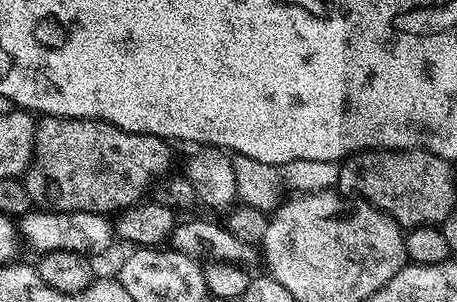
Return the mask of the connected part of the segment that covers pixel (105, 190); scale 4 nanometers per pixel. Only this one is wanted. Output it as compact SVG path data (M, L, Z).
M46 115L36 120L37 132L33 159L25 170L23 182L31 201L46 211L86 211L108 216L109 211L120 213L127 207L142 202L170 174L173 151L166 140L154 135L140 135L124 131L102 119L64 119Z

